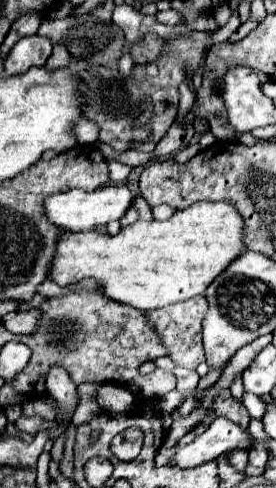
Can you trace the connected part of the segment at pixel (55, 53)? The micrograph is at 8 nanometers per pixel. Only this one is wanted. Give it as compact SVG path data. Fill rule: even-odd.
M58 44L58 46L54 46L54 50L52 50L52 54L50 54L50 58L48 58L48 68L58 68L58 66L66 66L68 64L68 58L70 58L70 52L66 50L66 46L62 44Z

